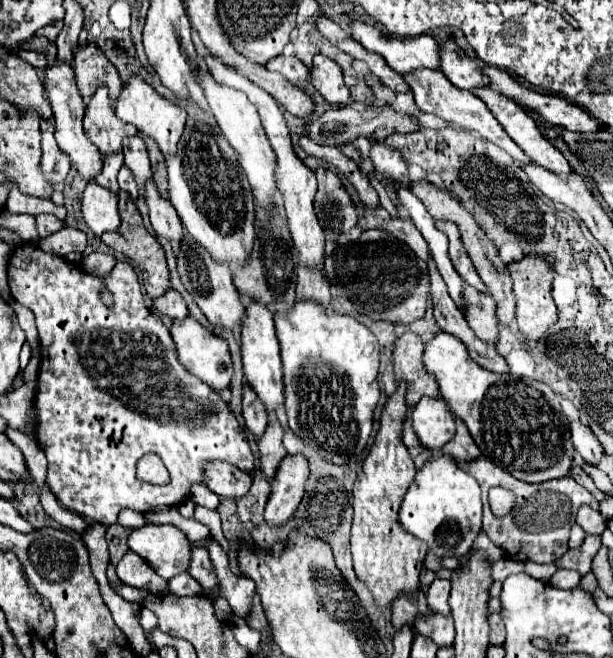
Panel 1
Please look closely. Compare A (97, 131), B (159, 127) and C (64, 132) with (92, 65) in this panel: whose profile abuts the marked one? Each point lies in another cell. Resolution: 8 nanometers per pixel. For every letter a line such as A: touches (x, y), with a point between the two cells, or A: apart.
A: touches (105, 88)
B: touches (120, 92)
C: touches (77, 85)

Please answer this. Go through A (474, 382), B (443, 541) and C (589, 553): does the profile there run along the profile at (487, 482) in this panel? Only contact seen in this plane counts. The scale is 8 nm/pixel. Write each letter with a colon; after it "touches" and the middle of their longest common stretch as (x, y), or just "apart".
A: touches (521, 479)
B: touches (479, 488)
C: touches (561, 555)

